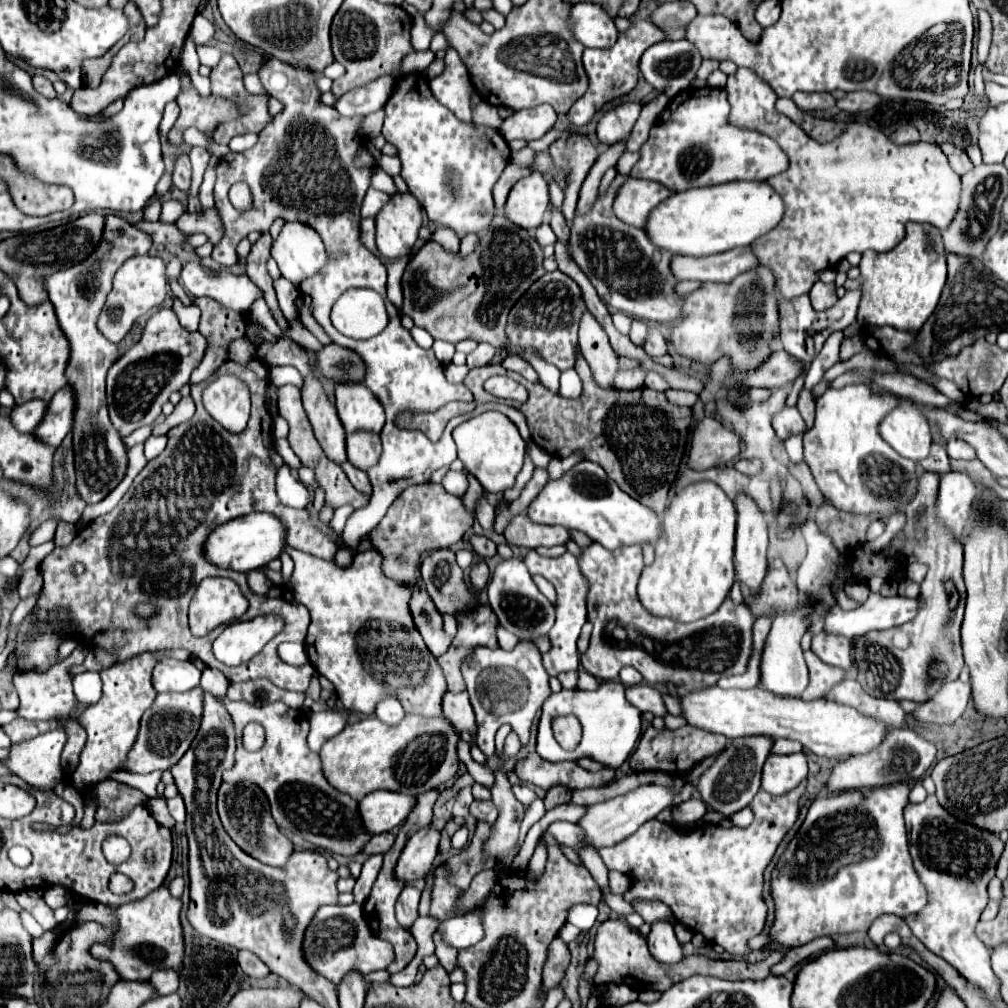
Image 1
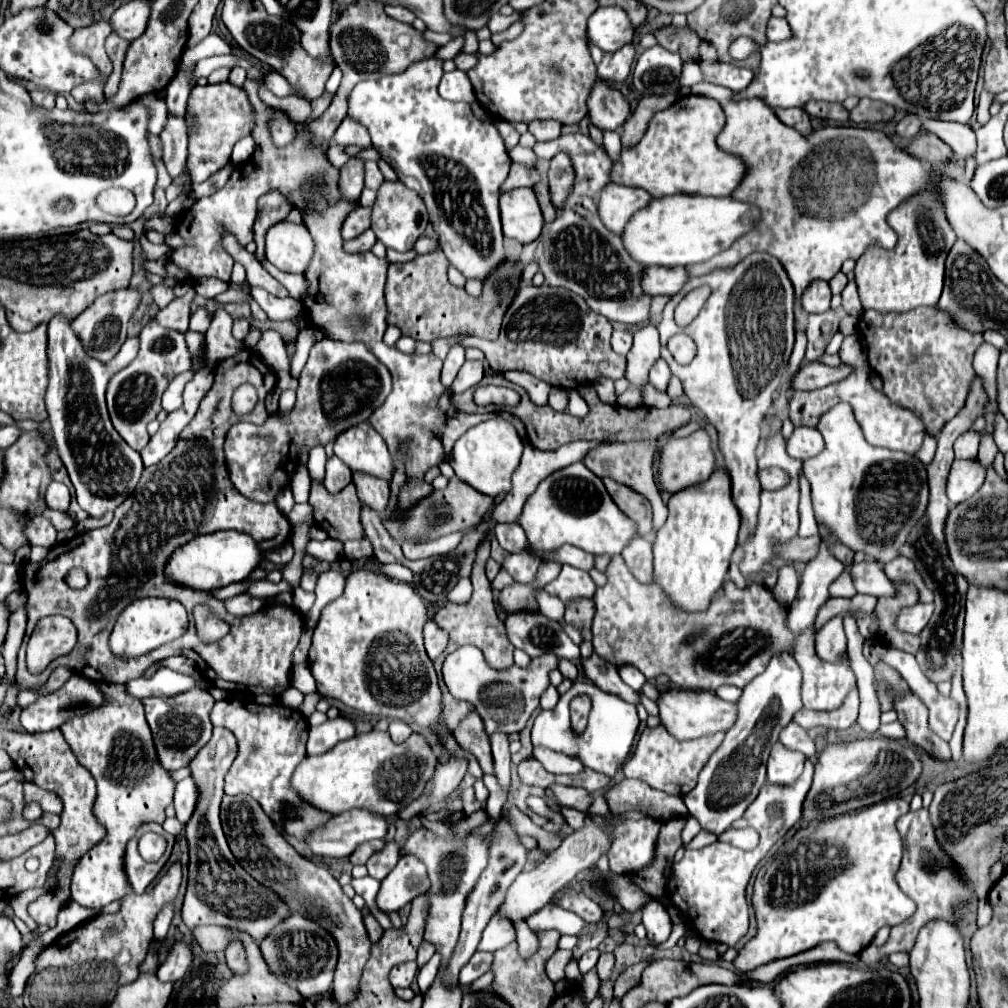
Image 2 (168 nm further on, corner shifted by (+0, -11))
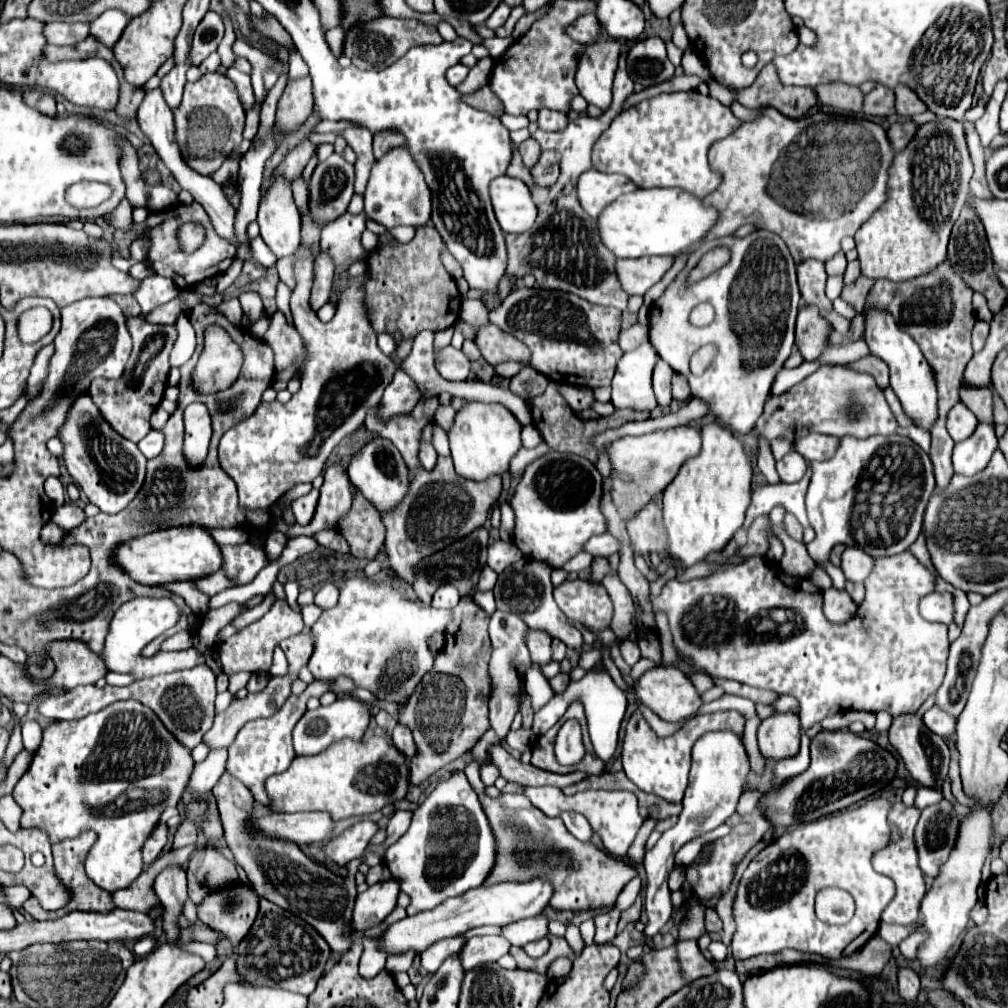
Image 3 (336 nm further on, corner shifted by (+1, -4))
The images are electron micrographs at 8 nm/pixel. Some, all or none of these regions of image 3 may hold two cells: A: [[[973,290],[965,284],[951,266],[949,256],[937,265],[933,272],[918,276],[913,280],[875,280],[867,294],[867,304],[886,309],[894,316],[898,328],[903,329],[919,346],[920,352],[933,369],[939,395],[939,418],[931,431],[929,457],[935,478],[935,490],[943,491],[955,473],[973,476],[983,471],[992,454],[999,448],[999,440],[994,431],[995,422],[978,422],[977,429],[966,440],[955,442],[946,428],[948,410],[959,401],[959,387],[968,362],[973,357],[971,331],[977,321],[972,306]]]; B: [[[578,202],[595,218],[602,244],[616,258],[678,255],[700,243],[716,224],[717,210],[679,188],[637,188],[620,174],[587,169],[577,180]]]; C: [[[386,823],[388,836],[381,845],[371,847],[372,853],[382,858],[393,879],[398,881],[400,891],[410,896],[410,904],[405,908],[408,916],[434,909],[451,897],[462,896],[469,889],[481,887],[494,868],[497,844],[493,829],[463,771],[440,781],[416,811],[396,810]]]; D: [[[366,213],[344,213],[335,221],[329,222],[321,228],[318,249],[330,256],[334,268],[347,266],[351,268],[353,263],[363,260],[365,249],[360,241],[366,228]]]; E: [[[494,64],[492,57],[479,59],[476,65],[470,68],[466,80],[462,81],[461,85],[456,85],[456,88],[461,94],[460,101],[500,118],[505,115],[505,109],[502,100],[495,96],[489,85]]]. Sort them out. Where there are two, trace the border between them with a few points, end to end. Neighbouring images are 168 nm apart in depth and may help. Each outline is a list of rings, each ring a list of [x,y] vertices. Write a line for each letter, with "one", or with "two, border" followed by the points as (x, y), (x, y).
A: two, border (955, 442), (951, 455), (954, 471)
B: two, border (637, 188), (625, 192), (612, 200), (597, 215), (597, 218)
C: two, border (413, 812), (409, 826), (385, 850), (382, 859)
D: one
E: two, border (488, 84), (484, 84), (476, 91), (461, 95)

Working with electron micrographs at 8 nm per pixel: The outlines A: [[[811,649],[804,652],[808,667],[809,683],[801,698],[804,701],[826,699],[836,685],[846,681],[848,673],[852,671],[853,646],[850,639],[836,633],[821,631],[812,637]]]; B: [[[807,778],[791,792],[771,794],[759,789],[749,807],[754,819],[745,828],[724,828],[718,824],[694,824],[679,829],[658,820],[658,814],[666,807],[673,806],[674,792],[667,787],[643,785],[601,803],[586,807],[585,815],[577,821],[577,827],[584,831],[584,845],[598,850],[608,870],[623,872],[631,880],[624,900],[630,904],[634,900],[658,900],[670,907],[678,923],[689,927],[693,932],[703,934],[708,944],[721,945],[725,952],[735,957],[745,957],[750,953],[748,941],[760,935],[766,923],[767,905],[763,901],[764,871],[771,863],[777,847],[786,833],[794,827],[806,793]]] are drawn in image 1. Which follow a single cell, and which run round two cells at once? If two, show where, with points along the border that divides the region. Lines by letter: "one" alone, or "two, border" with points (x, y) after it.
A: two, border (809, 650), (812, 650), (824, 662), (842, 668), (847, 673)
B: two, border (657, 818), (653, 817), (645, 820), (620, 841), (597, 849)

